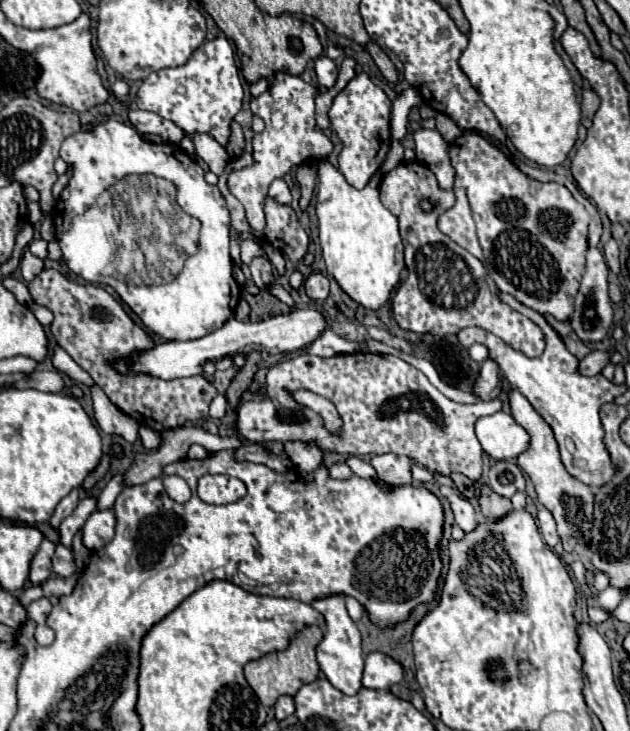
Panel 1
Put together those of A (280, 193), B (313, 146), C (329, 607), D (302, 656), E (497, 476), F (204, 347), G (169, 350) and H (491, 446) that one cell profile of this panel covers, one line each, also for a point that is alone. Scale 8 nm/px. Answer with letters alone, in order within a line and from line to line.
A
B
C
D
E
F G
H

